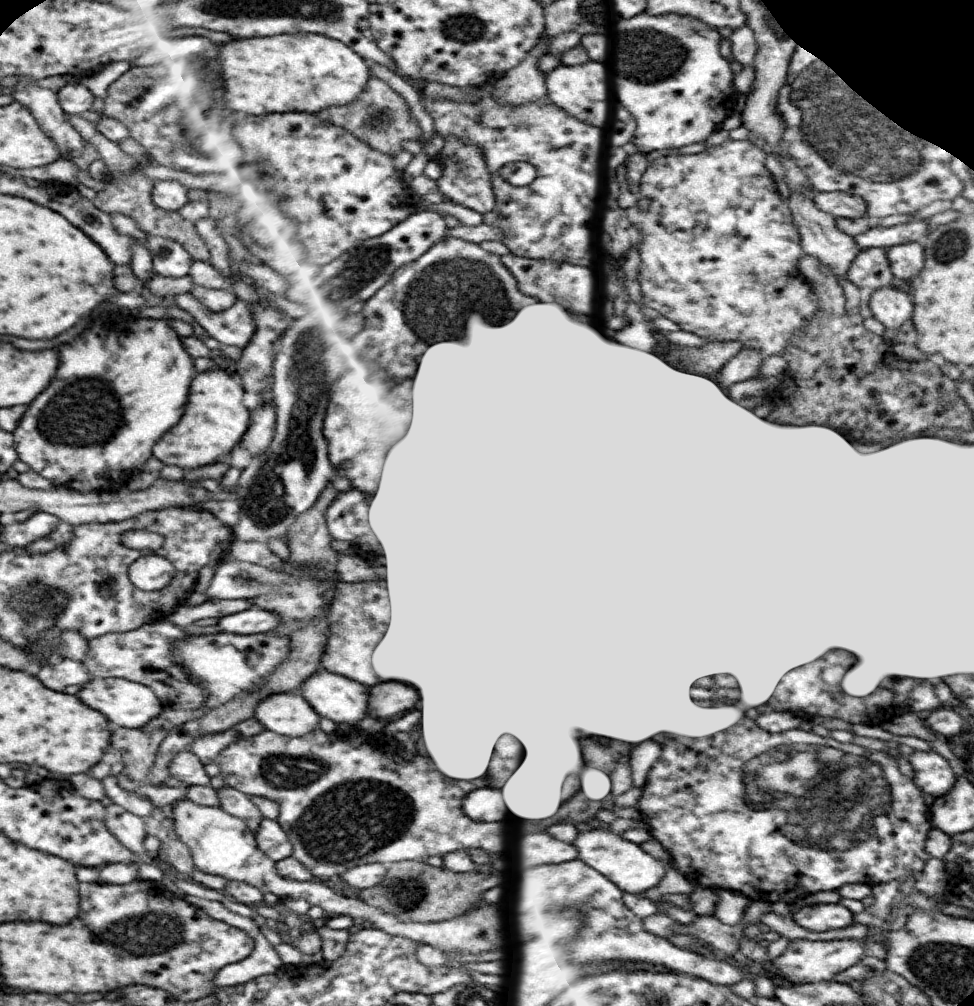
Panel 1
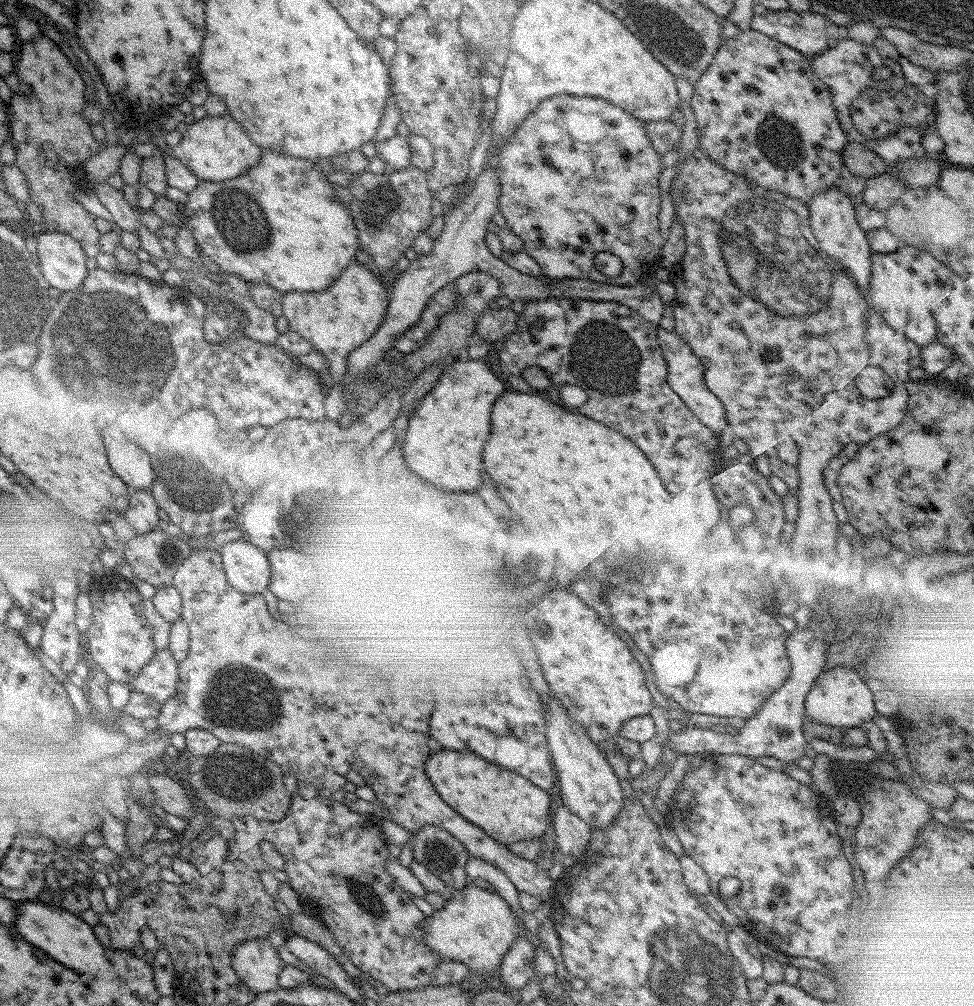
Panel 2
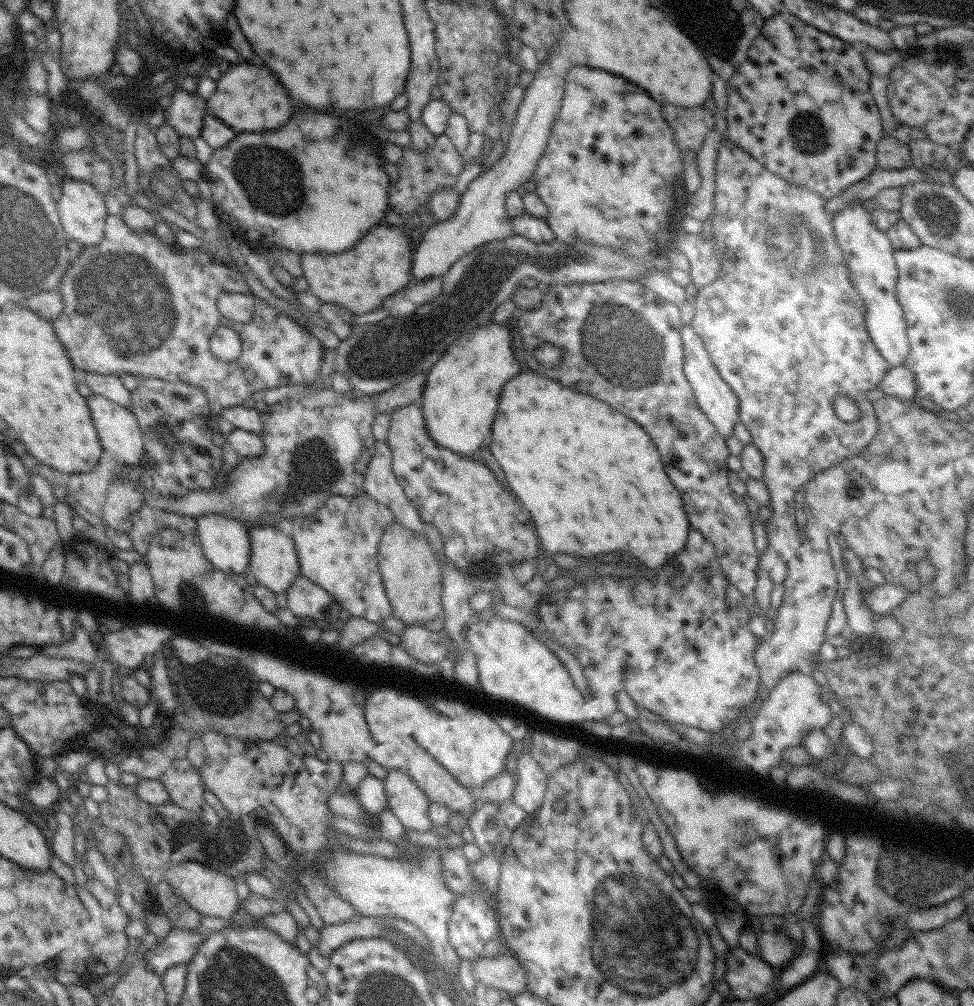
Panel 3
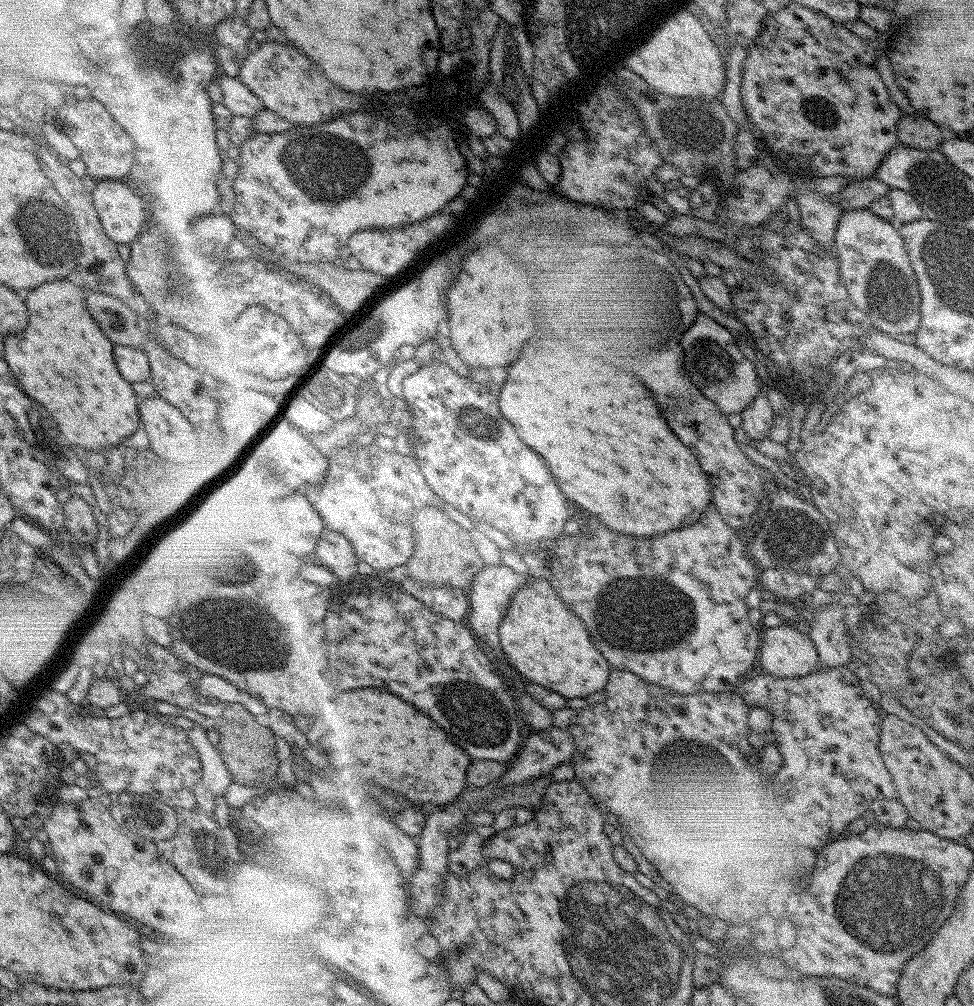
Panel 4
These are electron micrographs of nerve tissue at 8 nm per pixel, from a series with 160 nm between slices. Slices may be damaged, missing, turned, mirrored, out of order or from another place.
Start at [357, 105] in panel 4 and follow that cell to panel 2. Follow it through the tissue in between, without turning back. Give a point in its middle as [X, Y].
[217, 149]

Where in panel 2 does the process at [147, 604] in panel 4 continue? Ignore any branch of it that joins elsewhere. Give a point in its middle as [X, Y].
[159, 680]

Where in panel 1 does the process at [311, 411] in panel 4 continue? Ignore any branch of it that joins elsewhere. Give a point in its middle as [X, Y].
[254, 620]

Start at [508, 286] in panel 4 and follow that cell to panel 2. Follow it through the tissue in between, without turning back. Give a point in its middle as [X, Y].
[446, 432]

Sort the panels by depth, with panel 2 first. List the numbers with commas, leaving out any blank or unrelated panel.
2, 3, 1, 4

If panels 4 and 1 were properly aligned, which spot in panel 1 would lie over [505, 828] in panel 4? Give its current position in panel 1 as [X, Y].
[646, 775]

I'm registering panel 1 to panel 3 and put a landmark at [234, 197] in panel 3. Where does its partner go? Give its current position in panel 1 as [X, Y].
[56, 459]

